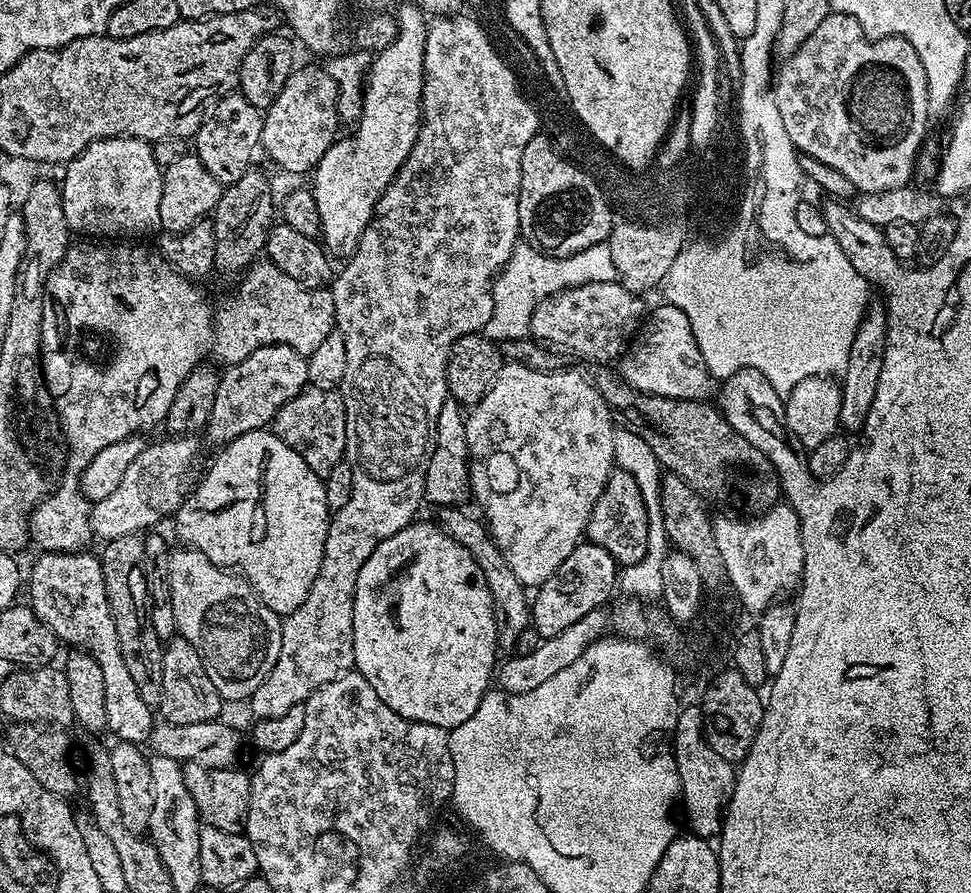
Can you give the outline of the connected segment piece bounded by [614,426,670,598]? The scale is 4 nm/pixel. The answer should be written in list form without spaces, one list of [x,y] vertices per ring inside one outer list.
[[[617,427],[614,434],[614,454],[615,463],[623,471],[628,472],[638,482],[638,486],[644,495],[644,503],[648,505],[648,553],[642,557],[637,564],[627,565],[619,573],[618,588],[622,593],[629,592],[629,597],[640,598],[636,596],[655,596],[659,597],[663,590],[662,568],[664,557],[670,551],[670,541],[667,534],[664,533],[664,526],[660,519],[660,506],[657,501],[660,499],[660,482],[662,479],[662,469],[660,463],[656,460],[654,450],[646,446],[646,442],[631,427]]]

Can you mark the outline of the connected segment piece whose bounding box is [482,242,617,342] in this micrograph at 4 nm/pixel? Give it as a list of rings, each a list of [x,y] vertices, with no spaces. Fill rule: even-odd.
[[[517,243],[508,265],[500,271],[492,285],[494,310],[490,322],[482,330],[483,335],[492,340],[523,340],[529,335],[532,326],[532,315],[537,303],[547,296],[556,296],[568,288],[577,288],[590,282],[610,282],[616,280],[616,267],[610,258],[607,243],[598,246],[586,246],[586,250],[578,250],[578,254],[566,258],[544,256],[527,244]]]

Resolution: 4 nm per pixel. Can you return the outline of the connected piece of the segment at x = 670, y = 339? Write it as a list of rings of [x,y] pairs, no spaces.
[[[660,302],[656,309],[647,313],[646,319],[641,323],[630,347],[623,353],[618,364],[618,371],[631,388],[637,388],[640,392],[647,392],[650,396],[665,396],[675,400],[695,400],[705,394],[703,384],[710,380],[707,371],[699,370],[702,361],[700,347],[694,338],[694,330],[690,330],[690,320],[678,306],[667,302]]]

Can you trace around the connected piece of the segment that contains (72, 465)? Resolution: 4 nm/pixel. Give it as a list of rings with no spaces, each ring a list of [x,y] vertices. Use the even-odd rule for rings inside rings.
[[[68,455],[64,472],[55,491],[35,505],[28,517],[28,533],[31,543],[44,552],[83,552],[93,543],[91,510],[93,503],[81,488],[81,478],[89,464],[72,462]]]

